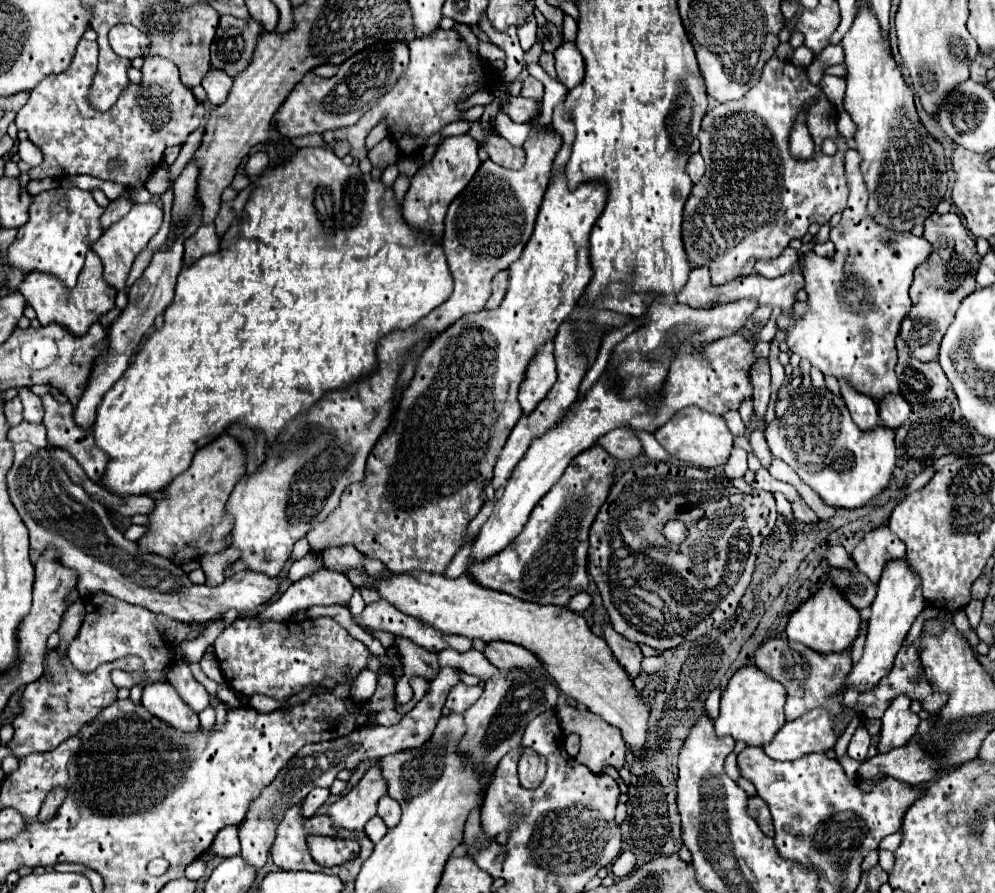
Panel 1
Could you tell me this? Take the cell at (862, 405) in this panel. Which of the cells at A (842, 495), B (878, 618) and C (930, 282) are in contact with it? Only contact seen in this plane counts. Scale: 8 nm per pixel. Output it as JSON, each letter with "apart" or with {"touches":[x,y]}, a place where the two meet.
{"A":{"touches":[852,419]},"B":"apart","C":"apart"}

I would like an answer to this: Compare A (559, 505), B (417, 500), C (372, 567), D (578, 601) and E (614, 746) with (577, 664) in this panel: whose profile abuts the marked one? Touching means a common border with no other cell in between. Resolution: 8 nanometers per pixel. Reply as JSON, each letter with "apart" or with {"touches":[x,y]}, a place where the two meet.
{"A":{"touches":[512,595]},"B":{"touches":[413,570]},"C":{"touches":[372,574]},"D":{"touches":[573,610]},"E":{"touches":[607,723]}}

